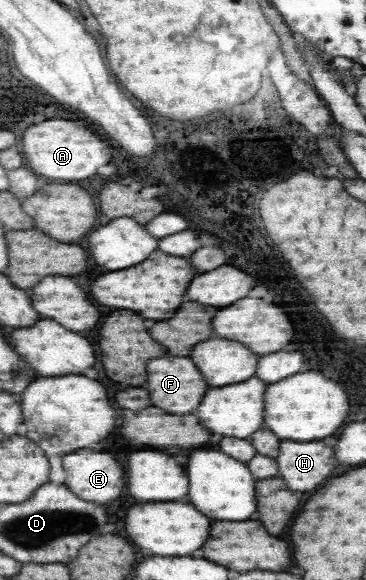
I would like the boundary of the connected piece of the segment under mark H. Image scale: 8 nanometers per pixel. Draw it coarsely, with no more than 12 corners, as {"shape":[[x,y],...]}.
{"shape":[[281,440],[278,477],[294,491],[320,487],[334,447]]}

